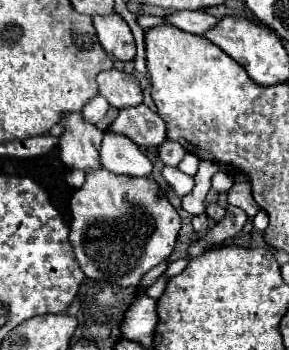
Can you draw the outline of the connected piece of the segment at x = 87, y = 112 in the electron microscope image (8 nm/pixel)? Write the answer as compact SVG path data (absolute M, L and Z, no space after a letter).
M96 95L96 97L82 109L82 119L84 119L86 123L90 123L90 125L96 125L96 123L106 115L108 107L110 107L110 105L104 101L104 97L102 97L102 95Z

